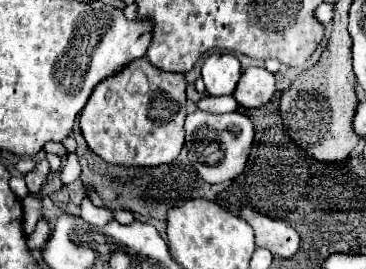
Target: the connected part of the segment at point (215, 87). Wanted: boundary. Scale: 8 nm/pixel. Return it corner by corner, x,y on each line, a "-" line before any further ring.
210,54
202,66
202,78
210,96
232,94
242,74
234,54

